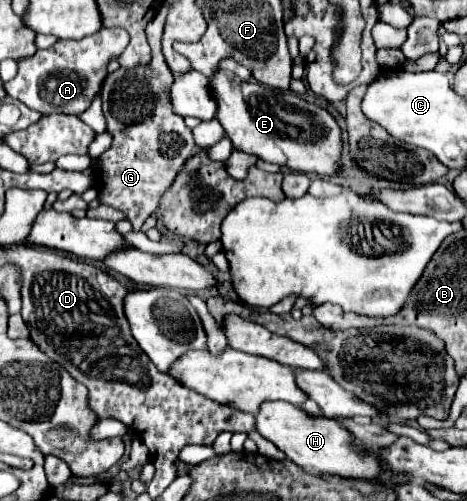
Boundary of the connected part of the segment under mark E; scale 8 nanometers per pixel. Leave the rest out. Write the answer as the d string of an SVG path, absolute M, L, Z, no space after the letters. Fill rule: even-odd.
M218 71L212 79L212 91L218 103L218 121L222 123L226 135L234 143L234 149L256 155L262 161L288 167L290 171L300 173L318 173L318 175L336 175L340 171L340 153L342 153L342 129L336 119L322 107L302 99L292 89L278 91L260 83L246 83L246 89L240 89L238 83L230 79L228 73Z

